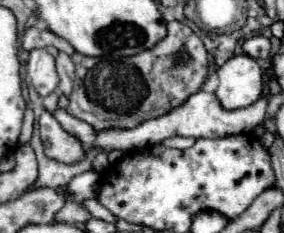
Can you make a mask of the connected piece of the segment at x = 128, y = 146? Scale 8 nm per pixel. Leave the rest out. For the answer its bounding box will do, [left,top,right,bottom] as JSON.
[54,90,268,152]

